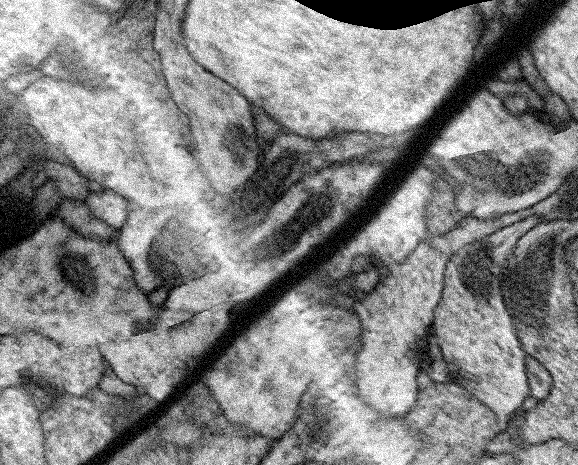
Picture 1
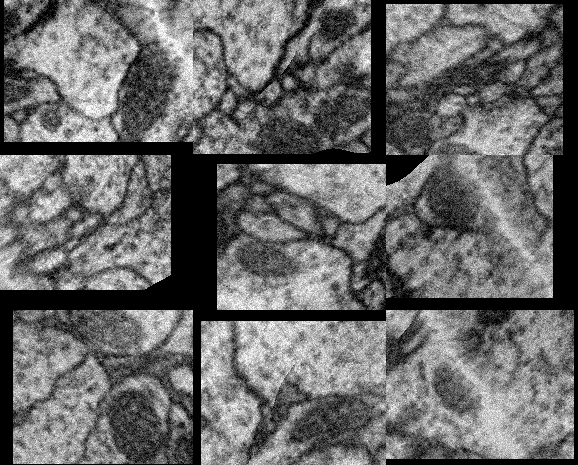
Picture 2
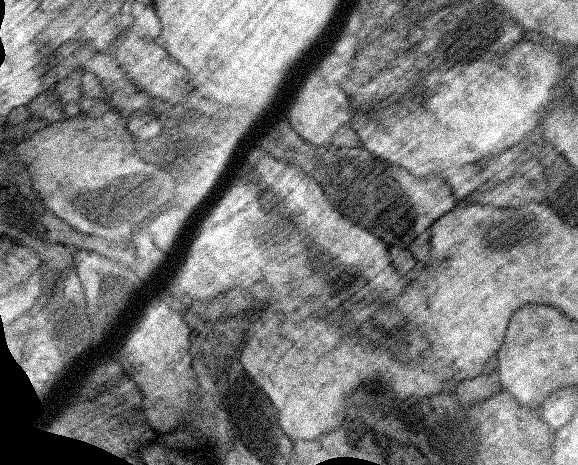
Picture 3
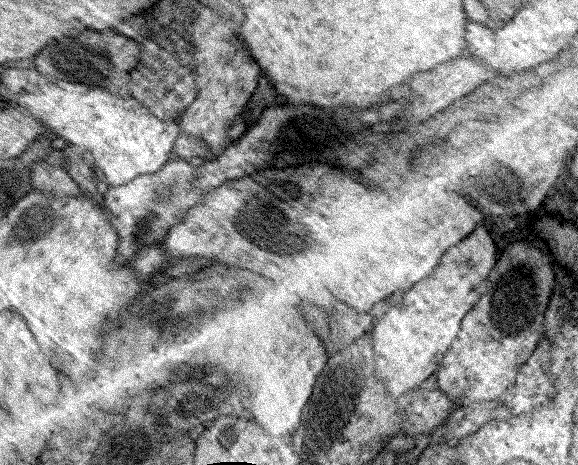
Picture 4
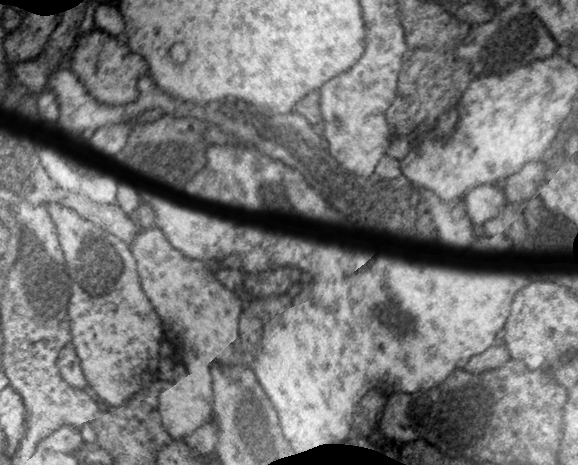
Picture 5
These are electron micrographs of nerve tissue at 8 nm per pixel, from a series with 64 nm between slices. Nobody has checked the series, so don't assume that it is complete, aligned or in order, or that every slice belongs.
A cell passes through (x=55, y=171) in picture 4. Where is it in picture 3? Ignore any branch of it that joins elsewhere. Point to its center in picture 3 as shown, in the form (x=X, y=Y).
(x=519, y=192)

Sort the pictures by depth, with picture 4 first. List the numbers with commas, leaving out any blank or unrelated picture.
4, 2, 3, 5, 1

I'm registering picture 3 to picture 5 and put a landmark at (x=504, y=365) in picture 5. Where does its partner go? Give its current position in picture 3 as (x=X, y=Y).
(x=494, y=396)

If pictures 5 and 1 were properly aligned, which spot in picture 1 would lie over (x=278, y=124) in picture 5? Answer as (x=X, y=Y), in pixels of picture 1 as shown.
(x=305, y=144)

